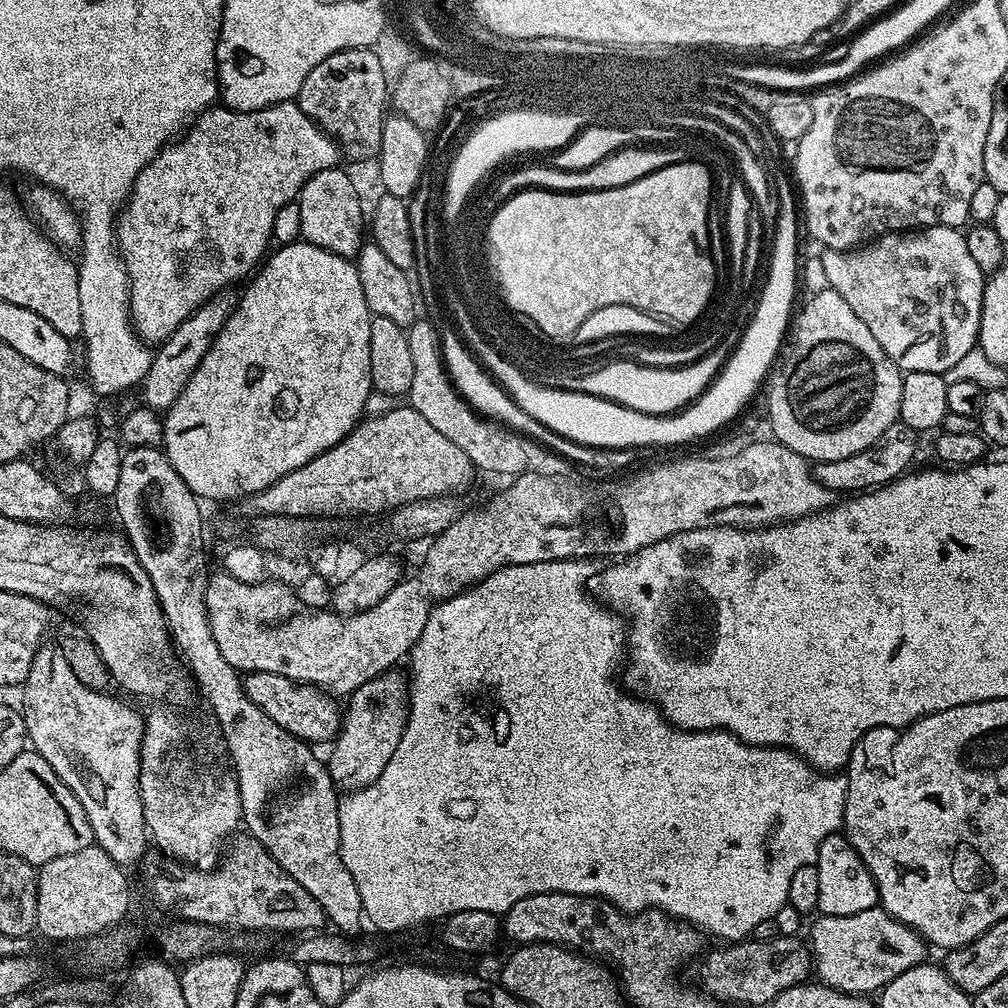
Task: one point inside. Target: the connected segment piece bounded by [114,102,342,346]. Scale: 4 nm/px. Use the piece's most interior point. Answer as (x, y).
(199, 215)

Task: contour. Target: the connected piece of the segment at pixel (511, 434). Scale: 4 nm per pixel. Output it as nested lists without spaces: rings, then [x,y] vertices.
[[[418,318],[406,331],[414,361],[414,382],[410,382],[410,390],[406,394],[410,407],[418,410],[418,414],[422,414],[422,418],[438,430],[438,434],[450,438],[450,442],[454,442],[454,446],[470,458],[473,469],[480,471],[481,468],[484,472],[507,478],[515,478],[529,471],[531,464],[528,463],[532,460],[529,441],[514,429],[481,415],[455,388],[444,368],[439,327],[431,319]]]

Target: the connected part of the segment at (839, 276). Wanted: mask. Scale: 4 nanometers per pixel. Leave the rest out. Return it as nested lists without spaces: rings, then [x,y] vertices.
[[[935,224],[933,228],[893,232],[847,250],[824,248],[821,253],[818,267],[827,287],[846,298],[850,310],[866,322],[878,346],[886,350],[901,372],[948,374],[971,354],[972,348],[974,352],[978,344],[986,274],[970,255],[961,229]]]

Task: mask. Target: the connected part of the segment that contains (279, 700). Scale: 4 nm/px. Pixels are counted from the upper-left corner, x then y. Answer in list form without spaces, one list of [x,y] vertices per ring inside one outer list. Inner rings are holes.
[[[250,672],[243,677],[244,693],[258,710],[270,714],[278,726],[282,726],[292,736],[297,736],[305,742],[312,740],[335,740],[336,733],[342,725],[342,708],[325,689],[314,684],[299,684],[296,680],[282,678],[282,674],[266,674],[265,672]]]

